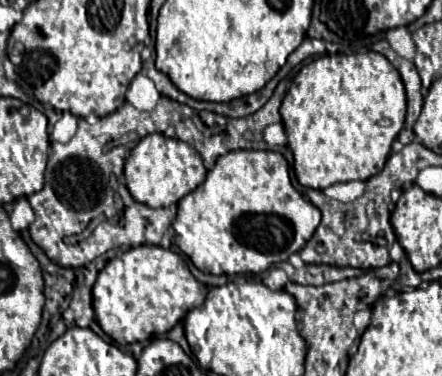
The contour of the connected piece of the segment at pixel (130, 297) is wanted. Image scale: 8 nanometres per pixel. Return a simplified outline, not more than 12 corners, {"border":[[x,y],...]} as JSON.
{"border":[[158,245],[108,261],[92,289],[118,345],[168,333],[206,289]]}

